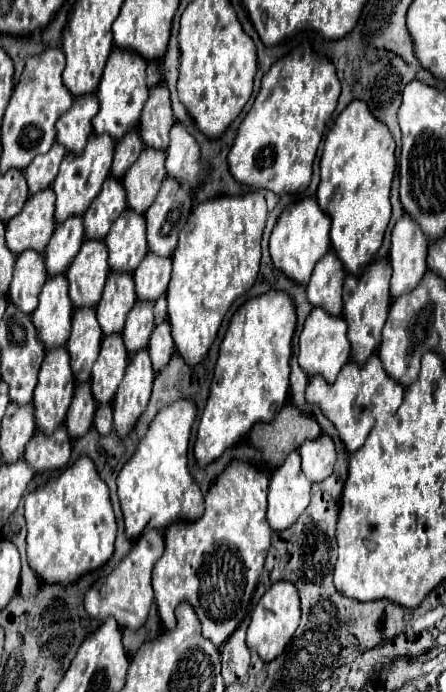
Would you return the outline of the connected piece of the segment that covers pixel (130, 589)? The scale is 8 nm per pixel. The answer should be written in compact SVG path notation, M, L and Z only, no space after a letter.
M147 530L139 542L131 548L131 552L121 560L121 564L105 578L97 580L91 590L87 590L85 598L85 610L91 614L91 618L105 620L107 616L113 616L119 626L129 630L139 630L149 614L151 602L153 602L153 588L151 588L151 570L155 562L161 558L165 550L163 532L159 530Z

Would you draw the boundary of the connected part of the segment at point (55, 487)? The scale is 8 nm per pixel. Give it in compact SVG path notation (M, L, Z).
M87 456L27 494L25 520L29 566L47 584L75 584L81 576L105 566L115 552L117 522L109 488Z

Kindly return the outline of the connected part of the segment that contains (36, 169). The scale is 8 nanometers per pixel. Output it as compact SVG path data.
M55 142L55 146L51 146L51 150L47 154L39 154L33 158L31 166L27 166L27 170L25 170L29 194L35 194L35 192L51 186L65 154L67 154L67 150L59 142Z

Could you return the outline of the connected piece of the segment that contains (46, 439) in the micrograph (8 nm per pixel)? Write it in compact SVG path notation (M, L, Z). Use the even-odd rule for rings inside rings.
M59 426L59 430L49 436L35 432L25 448L25 462L39 474L63 468L69 462L69 456L71 438L63 426Z

